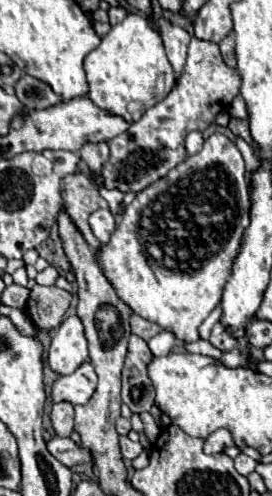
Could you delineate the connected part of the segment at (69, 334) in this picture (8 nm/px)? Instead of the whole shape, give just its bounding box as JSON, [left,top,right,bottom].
[47,315,89,375]

